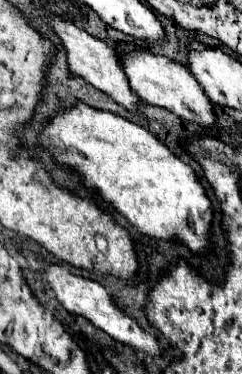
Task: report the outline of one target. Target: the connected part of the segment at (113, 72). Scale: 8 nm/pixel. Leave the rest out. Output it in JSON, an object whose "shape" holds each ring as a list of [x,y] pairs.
{"shape":[[[51,16],[49,20],[51,20],[51,24],[53,24],[53,28],[55,28],[55,34],[59,36],[61,44],[65,46],[71,72],[73,72],[75,76],[85,78],[89,84],[93,84],[95,88],[99,88],[101,92],[105,92],[107,96],[111,96],[111,98],[113,98],[119,106],[123,106],[125,110],[137,112],[137,108],[139,108],[139,96],[131,90],[129,80],[127,80],[127,74],[125,74],[125,70],[121,68],[121,58],[119,58],[119,54],[115,52],[115,48],[109,46],[109,44],[105,44],[105,42],[99,40],[99,38],[89,36],[85,30],[77,28],[77,26],[71,24],[71,22],[65,22],[63,18]]]}

